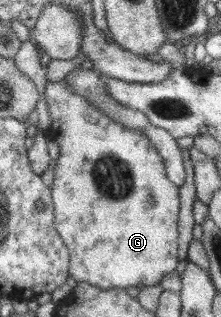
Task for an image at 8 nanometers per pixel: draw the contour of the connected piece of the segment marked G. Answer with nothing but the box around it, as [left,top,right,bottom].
[45,80,179,289]

